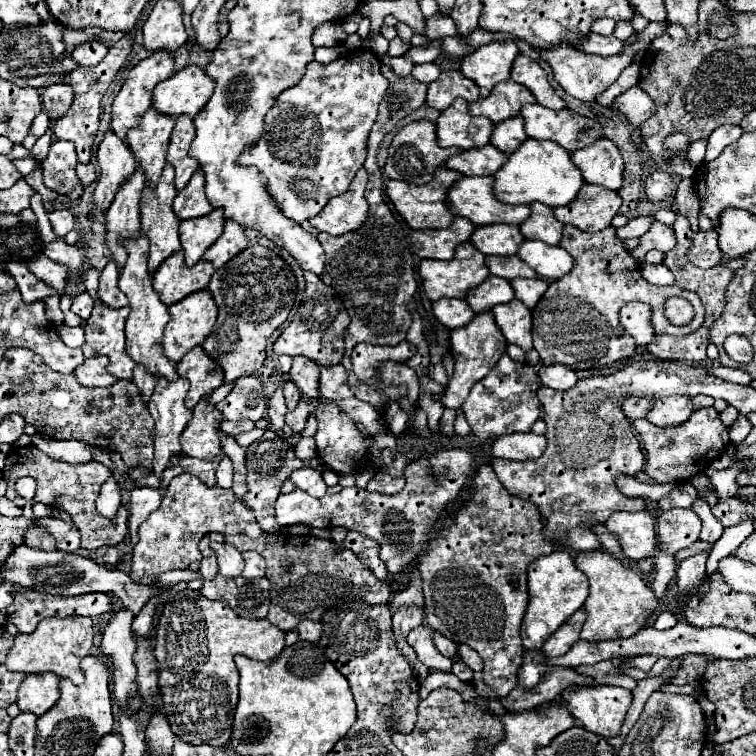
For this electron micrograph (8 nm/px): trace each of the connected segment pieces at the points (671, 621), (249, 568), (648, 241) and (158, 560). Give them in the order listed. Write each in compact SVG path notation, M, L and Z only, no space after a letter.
M665 610L662 611L659 615L657 615L657 619L655 619L653 627L657 630L666 630L674 627L677 623L677 615Z
M245 551L243 553L245 559L245 569L243 569L243 577L247 579L257 579L257 577L265 577L265 559L255 553L255 551Z
M653 221L651 229L639 239L639 247L635 247L631 253L637 257L639 263L643 263L647 249L661 249L663 253L667 253L673 247L675 247L673 229L667 227L667 225L663 225L663 223L659 223L659 221Z
M181 473L169 483L161 507L153 511L145 523L141 523L139 543L133 549L133 571L129 573L129 577L133 581L139 581L141 577L145 577L145 573L149 577L157 577L163 571L185 569L189 563L201 561L197 545L201 537L211 531L219 531L223 535L245 533L249 537L259 537L263 533L253 511L247 509L231 489L207 487L197 477Z

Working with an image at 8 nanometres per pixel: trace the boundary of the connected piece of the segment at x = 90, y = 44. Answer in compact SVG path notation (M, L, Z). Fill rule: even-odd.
M87 41L83 45L77 45L75 51L71 53L71 57L79 65L97 65L107 55L107 51L109 51L109 47L103 45L103 41Z

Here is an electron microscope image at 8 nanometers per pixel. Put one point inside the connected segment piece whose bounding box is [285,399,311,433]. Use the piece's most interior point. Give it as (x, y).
(296, 419)

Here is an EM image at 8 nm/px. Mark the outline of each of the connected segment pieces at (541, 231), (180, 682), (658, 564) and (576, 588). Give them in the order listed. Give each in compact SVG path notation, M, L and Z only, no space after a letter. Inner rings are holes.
M531 203L531 215L519 225L525 239L539 239L549 245L559 245L563 225L553 217L553 209L543 203Z
M183 589L177 591L171 601L163 607L163 615L157 625L155 639L155 657L161 665L159 685L163 691L163 713L177 737L187 741L189 745L213 745L221 747L231 739L233 733L233 715L237 707L237 683L239 671L233 663L237 653L247 655L255 661L271 661L285 647L285 633L271 625L267 619L243 619L227 609L223 601L209 601L199 595L199 591Z
M657 553L657 557L655 557L655 577L653 577L653 583L651 583L651 589L657 597L657 601L663 599L667 583L675 577L675 569L677 569L677 563L675 563L673 555Z
M553 551L551 555L539 557L527 569L529 605L521 623L521 639L525 649L541 649L551 633L557 631L577 609L583 607L589 595L589 581L581 573L567 551Z

